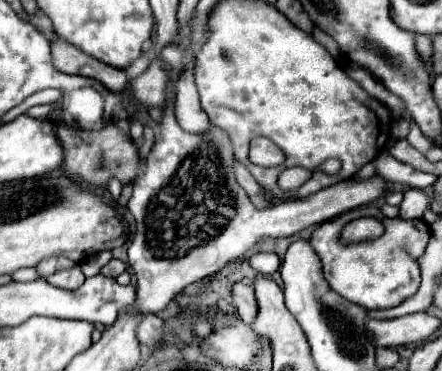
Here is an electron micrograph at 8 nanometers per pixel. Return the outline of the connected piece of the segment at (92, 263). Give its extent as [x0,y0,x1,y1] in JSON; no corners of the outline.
[80,251,112,277]

